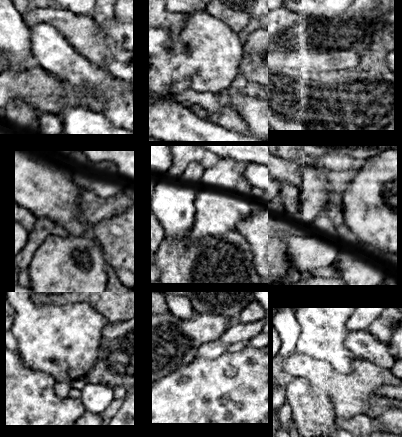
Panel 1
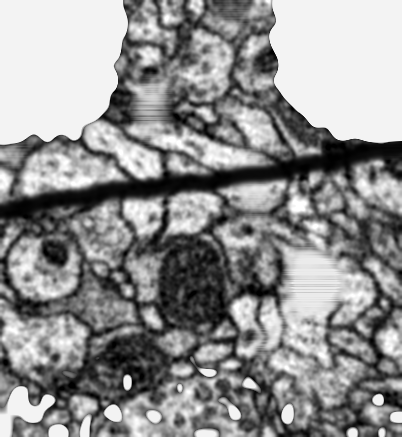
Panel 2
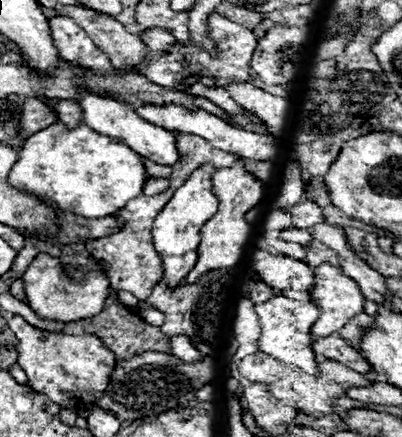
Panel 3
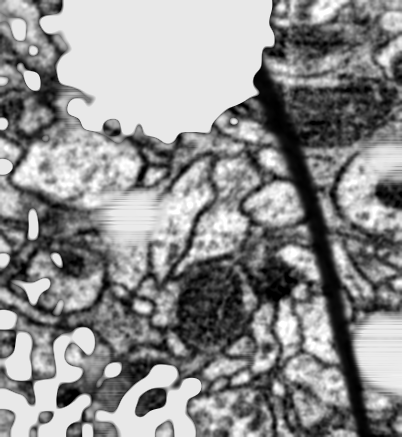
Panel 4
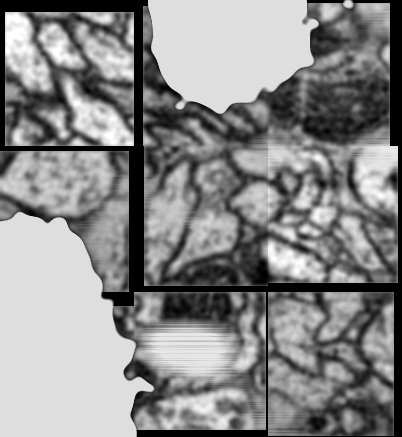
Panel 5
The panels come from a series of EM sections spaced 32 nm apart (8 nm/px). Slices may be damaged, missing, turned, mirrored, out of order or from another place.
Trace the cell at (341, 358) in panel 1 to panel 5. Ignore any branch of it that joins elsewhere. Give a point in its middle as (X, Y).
(293, 324)

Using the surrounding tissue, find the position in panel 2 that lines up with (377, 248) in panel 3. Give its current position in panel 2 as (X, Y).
(394, 239)

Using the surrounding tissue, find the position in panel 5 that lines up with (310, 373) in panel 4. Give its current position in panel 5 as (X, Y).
(284, 376)

